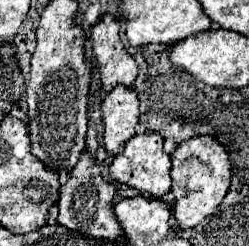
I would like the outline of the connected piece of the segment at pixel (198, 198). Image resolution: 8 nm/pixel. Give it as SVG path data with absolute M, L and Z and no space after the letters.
M194 136L182 142L172 152L172 194L174 194L172 212L180 230L194 228L218 208L218 204L228 192L230 176L232 170L230 170L226 148L214 142L214 138Z

